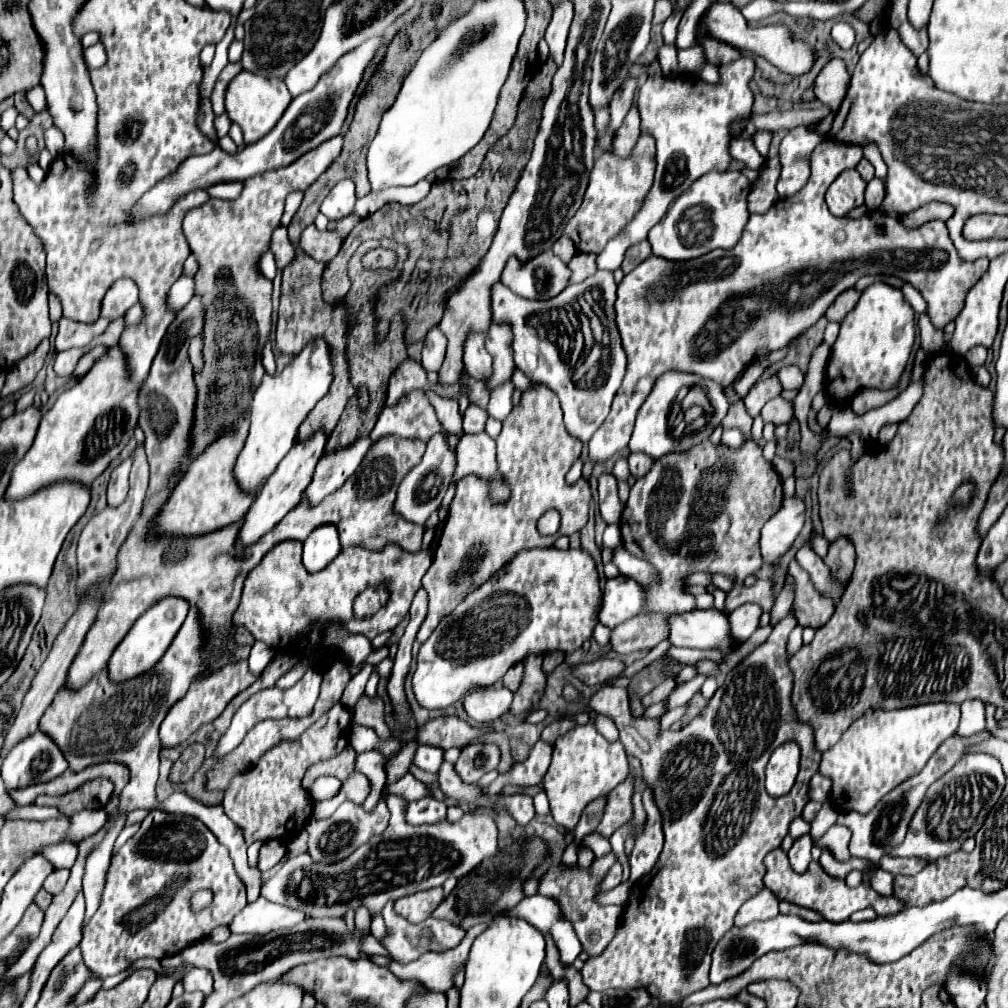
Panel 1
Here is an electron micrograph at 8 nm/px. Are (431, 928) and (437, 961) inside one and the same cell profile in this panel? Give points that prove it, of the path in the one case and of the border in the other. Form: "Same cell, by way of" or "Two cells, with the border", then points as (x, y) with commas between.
Two cells, with the border (392, 961), (405, 965), (409, 962), (414, 962), (415, 960), (418, 960), (419, 958), (421, 958), (423, 954), (454, 948), (465, 937), (466, 931)

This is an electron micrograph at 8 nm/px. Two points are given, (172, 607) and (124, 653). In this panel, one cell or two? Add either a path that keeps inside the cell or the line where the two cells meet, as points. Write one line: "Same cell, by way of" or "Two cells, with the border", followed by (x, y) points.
Same cell, by way of (159, 612), (152, 635)

